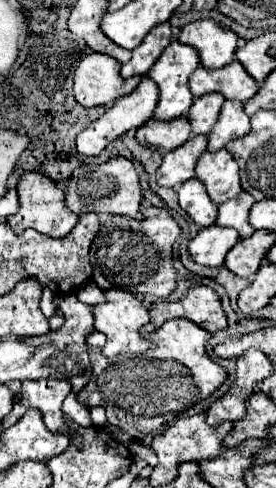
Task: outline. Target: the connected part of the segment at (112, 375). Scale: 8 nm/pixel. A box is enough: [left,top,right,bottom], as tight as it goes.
[77,318,227,440]

